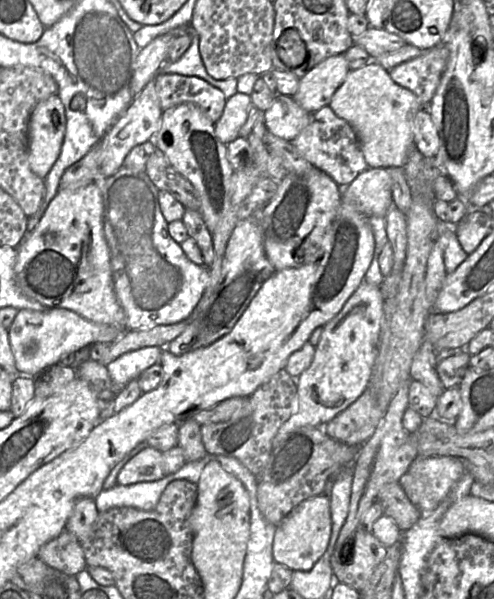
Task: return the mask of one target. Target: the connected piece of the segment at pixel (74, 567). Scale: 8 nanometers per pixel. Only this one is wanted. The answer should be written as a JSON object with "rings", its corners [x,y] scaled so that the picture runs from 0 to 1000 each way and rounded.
{"rings":[[[136,885],[83,913],[75,930],[95,945],[152,962],[176,948],[160,900]]]}

